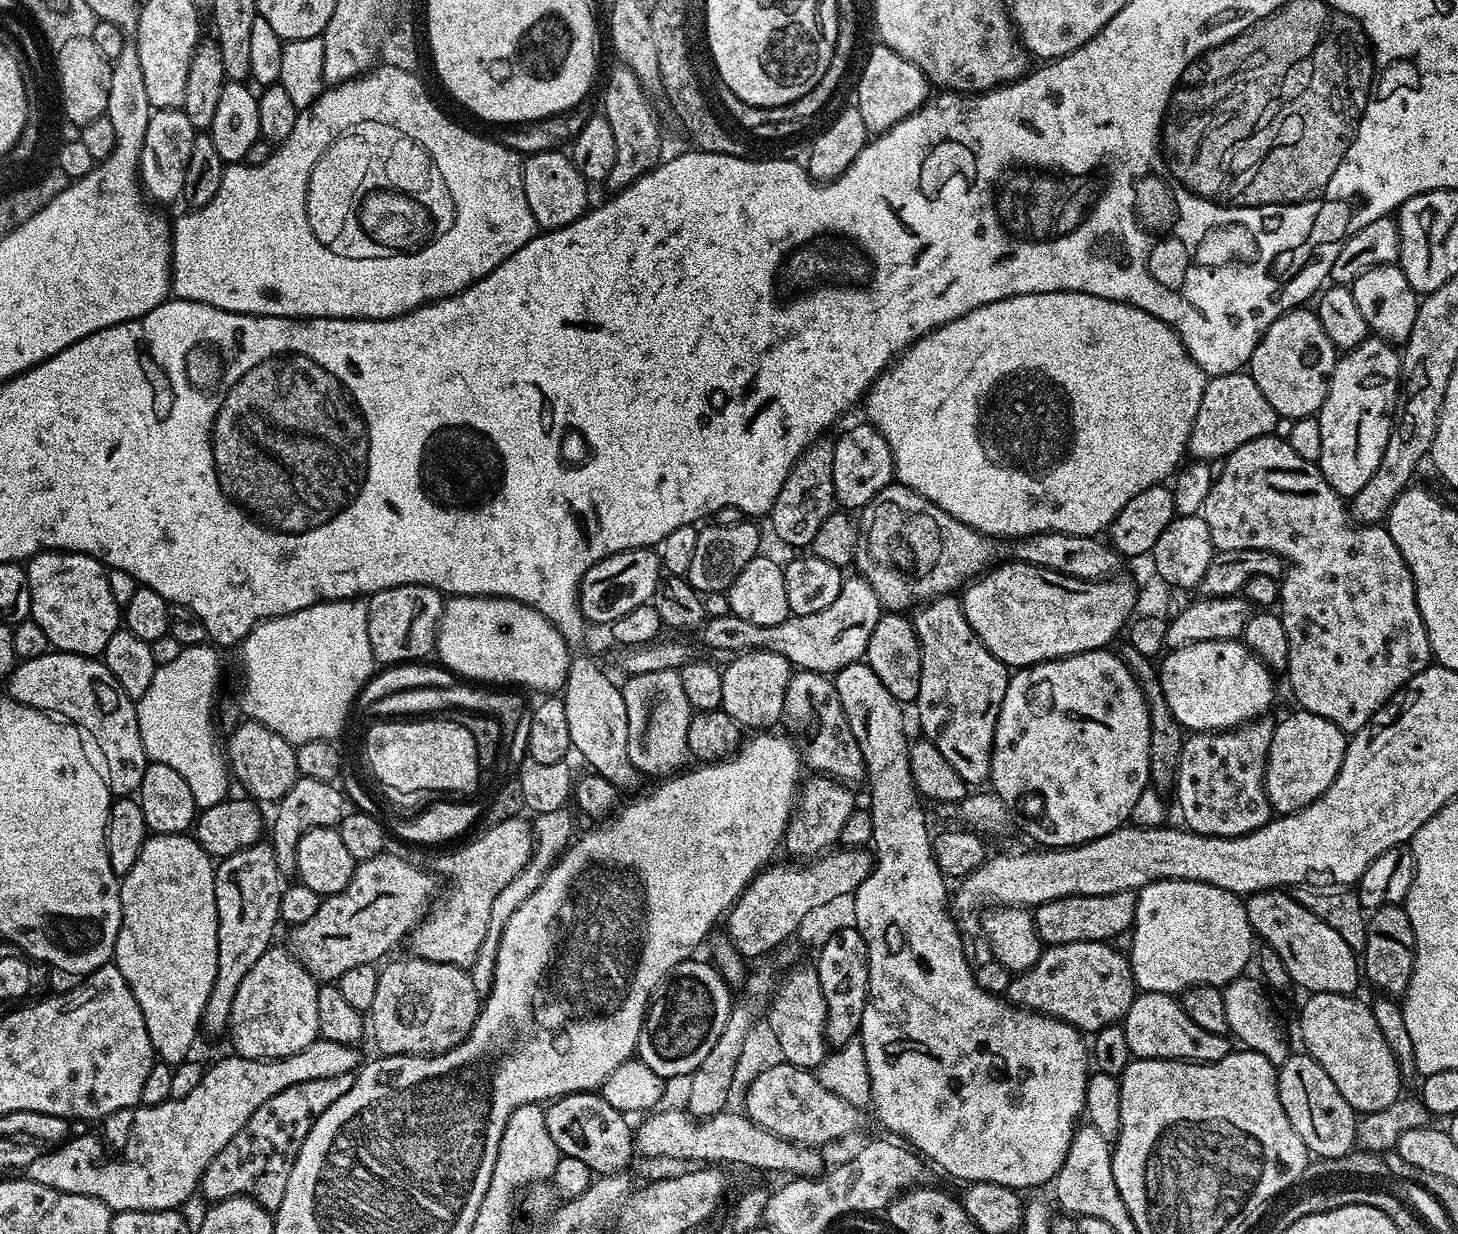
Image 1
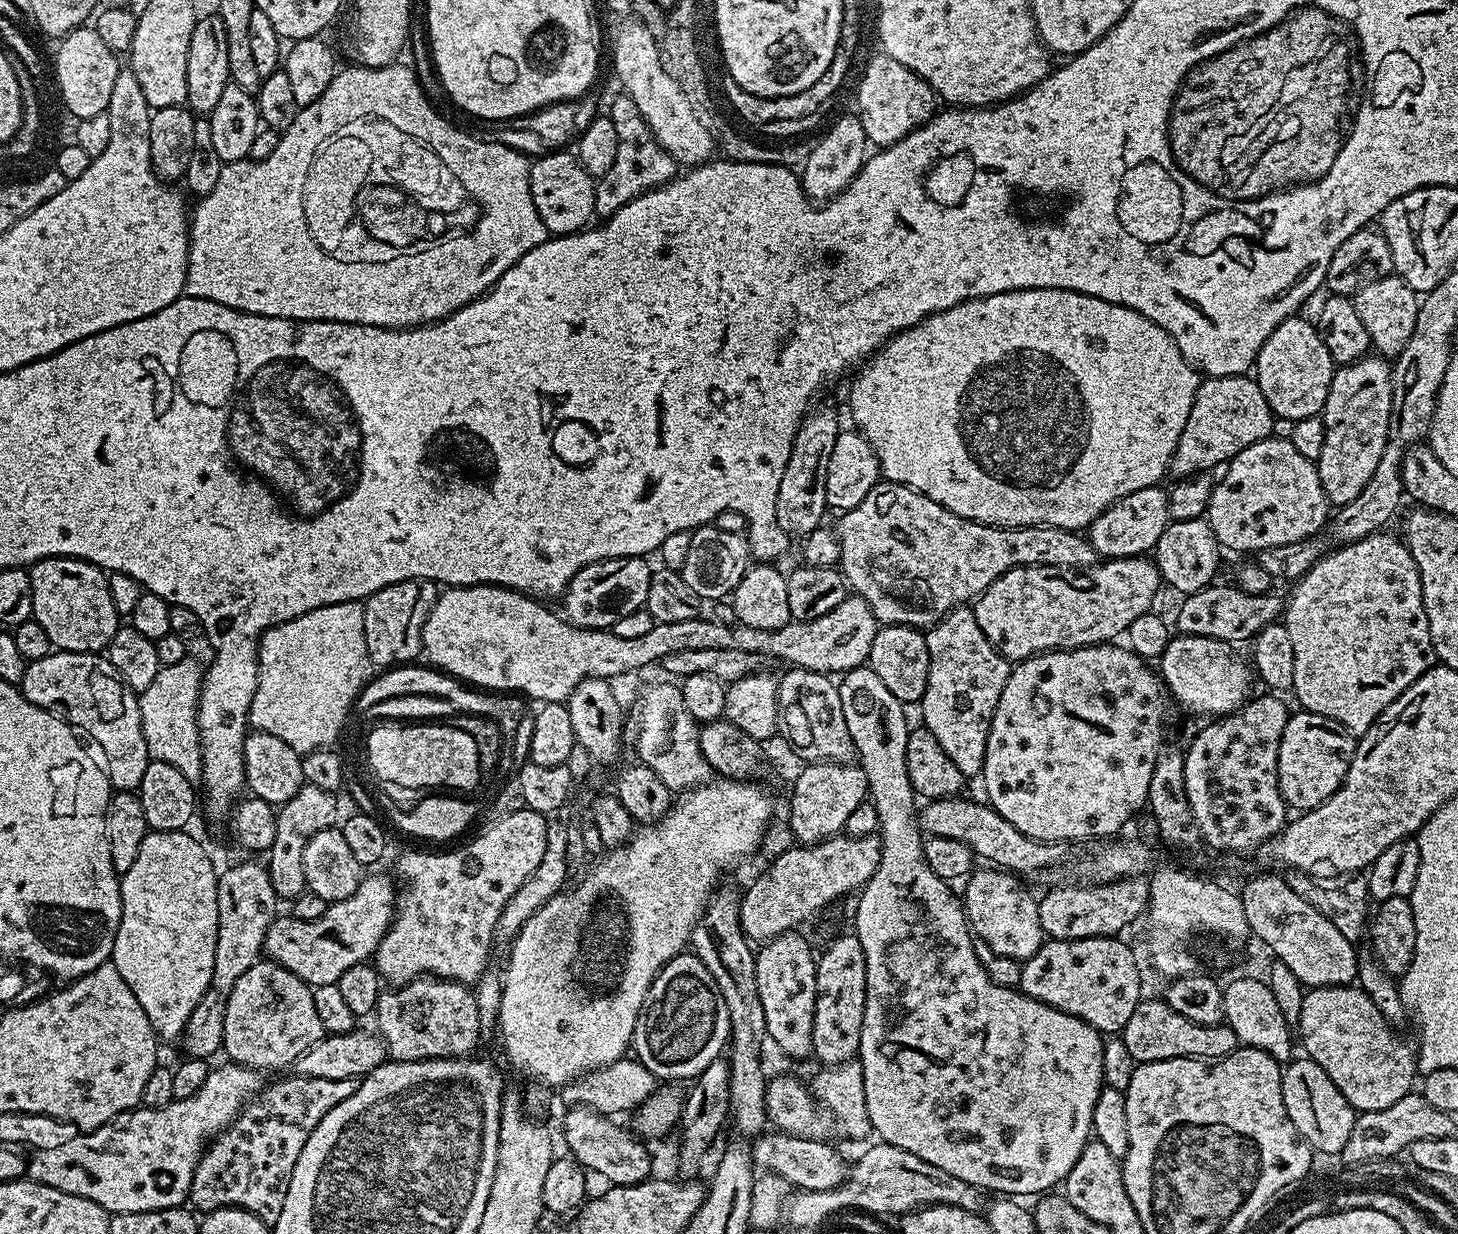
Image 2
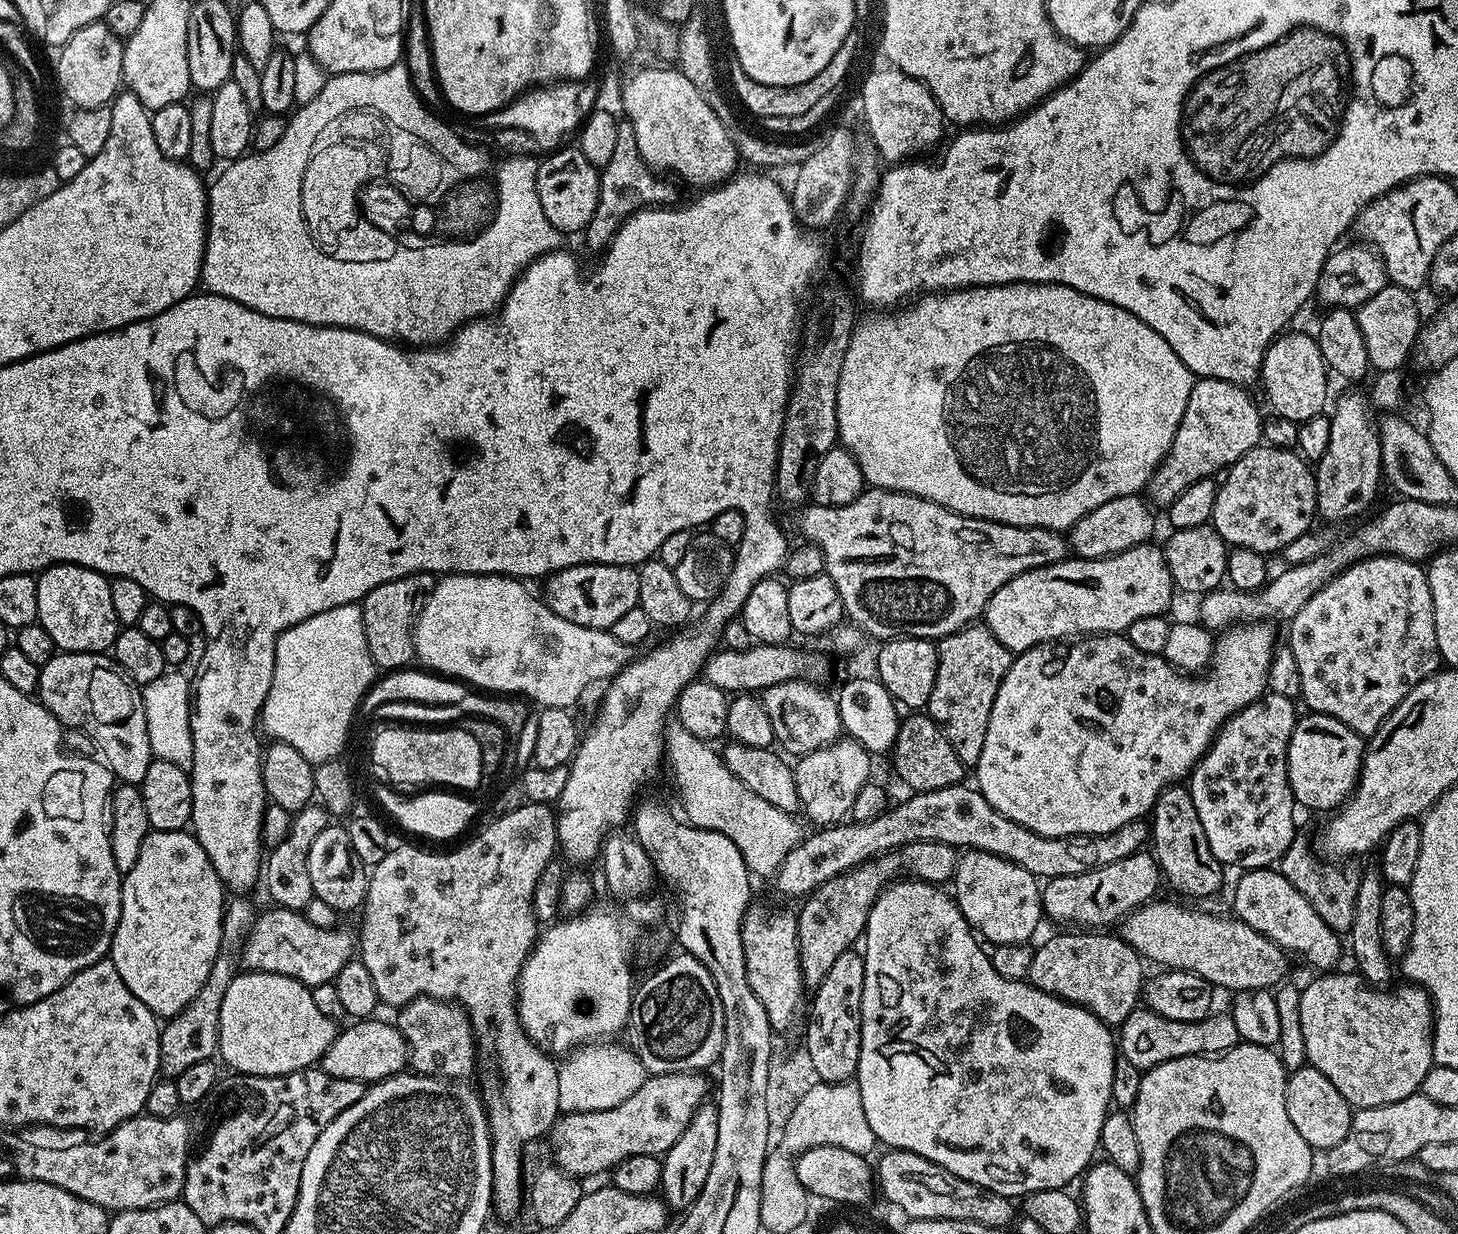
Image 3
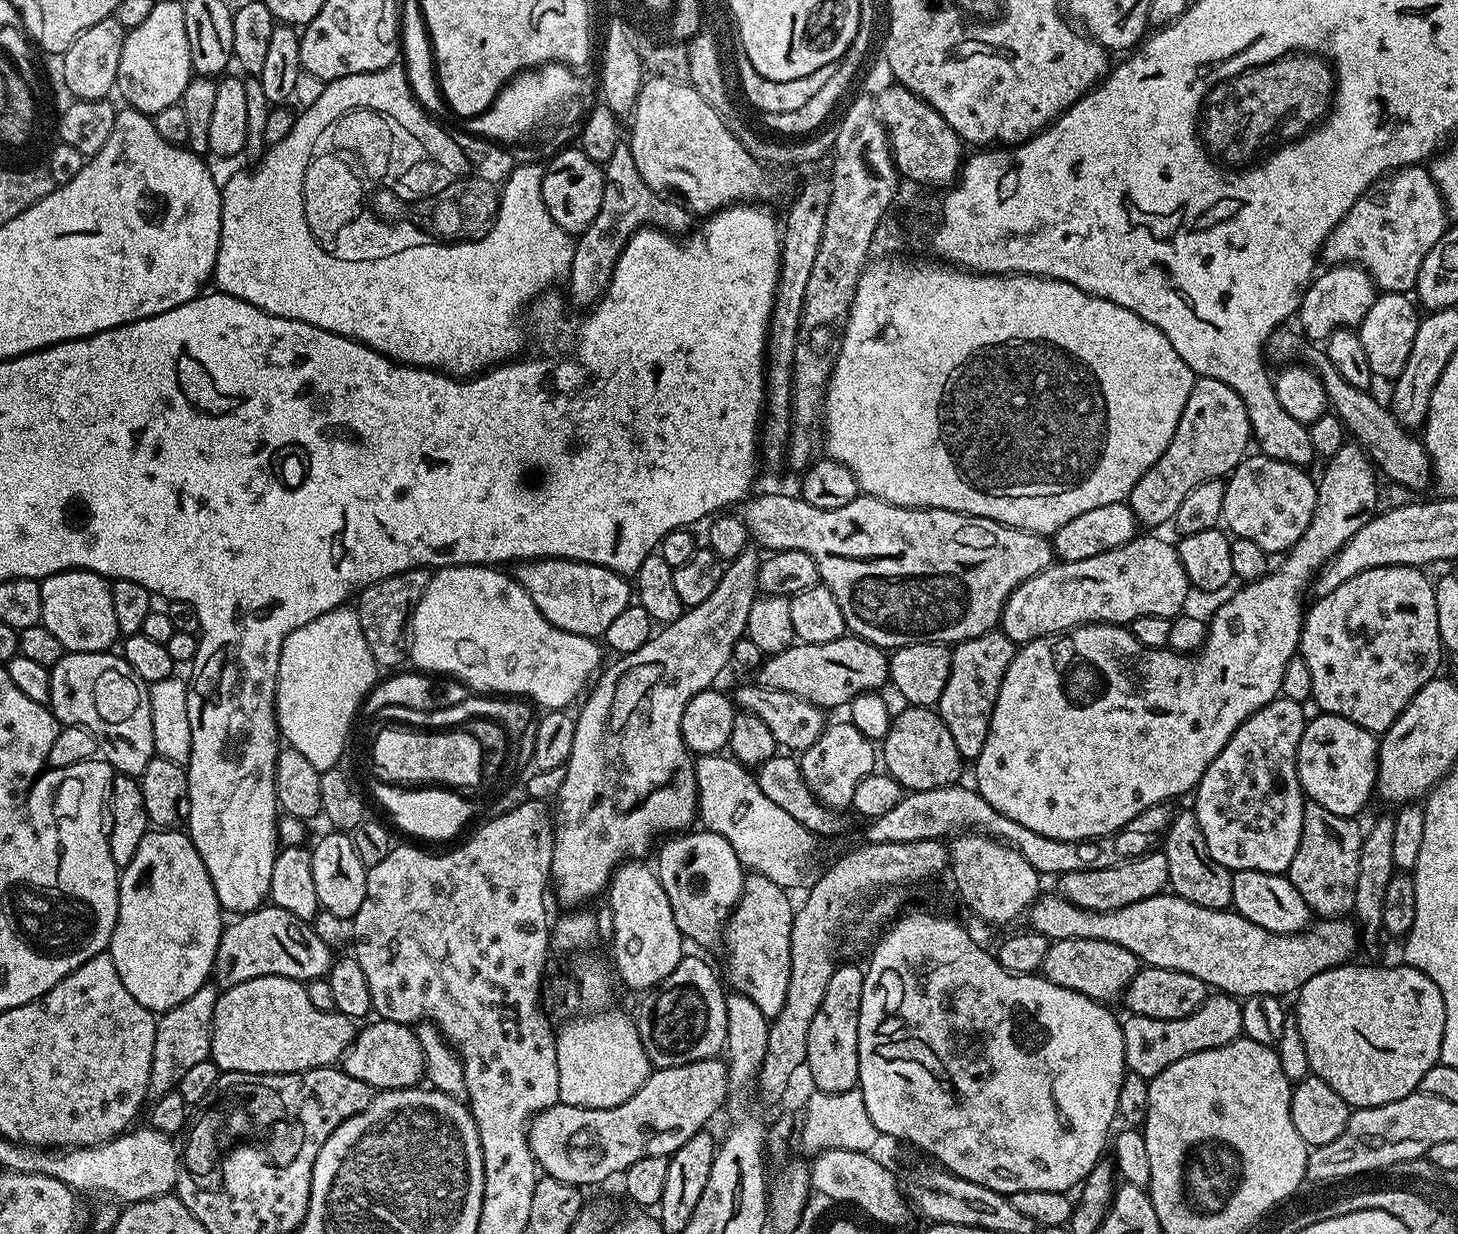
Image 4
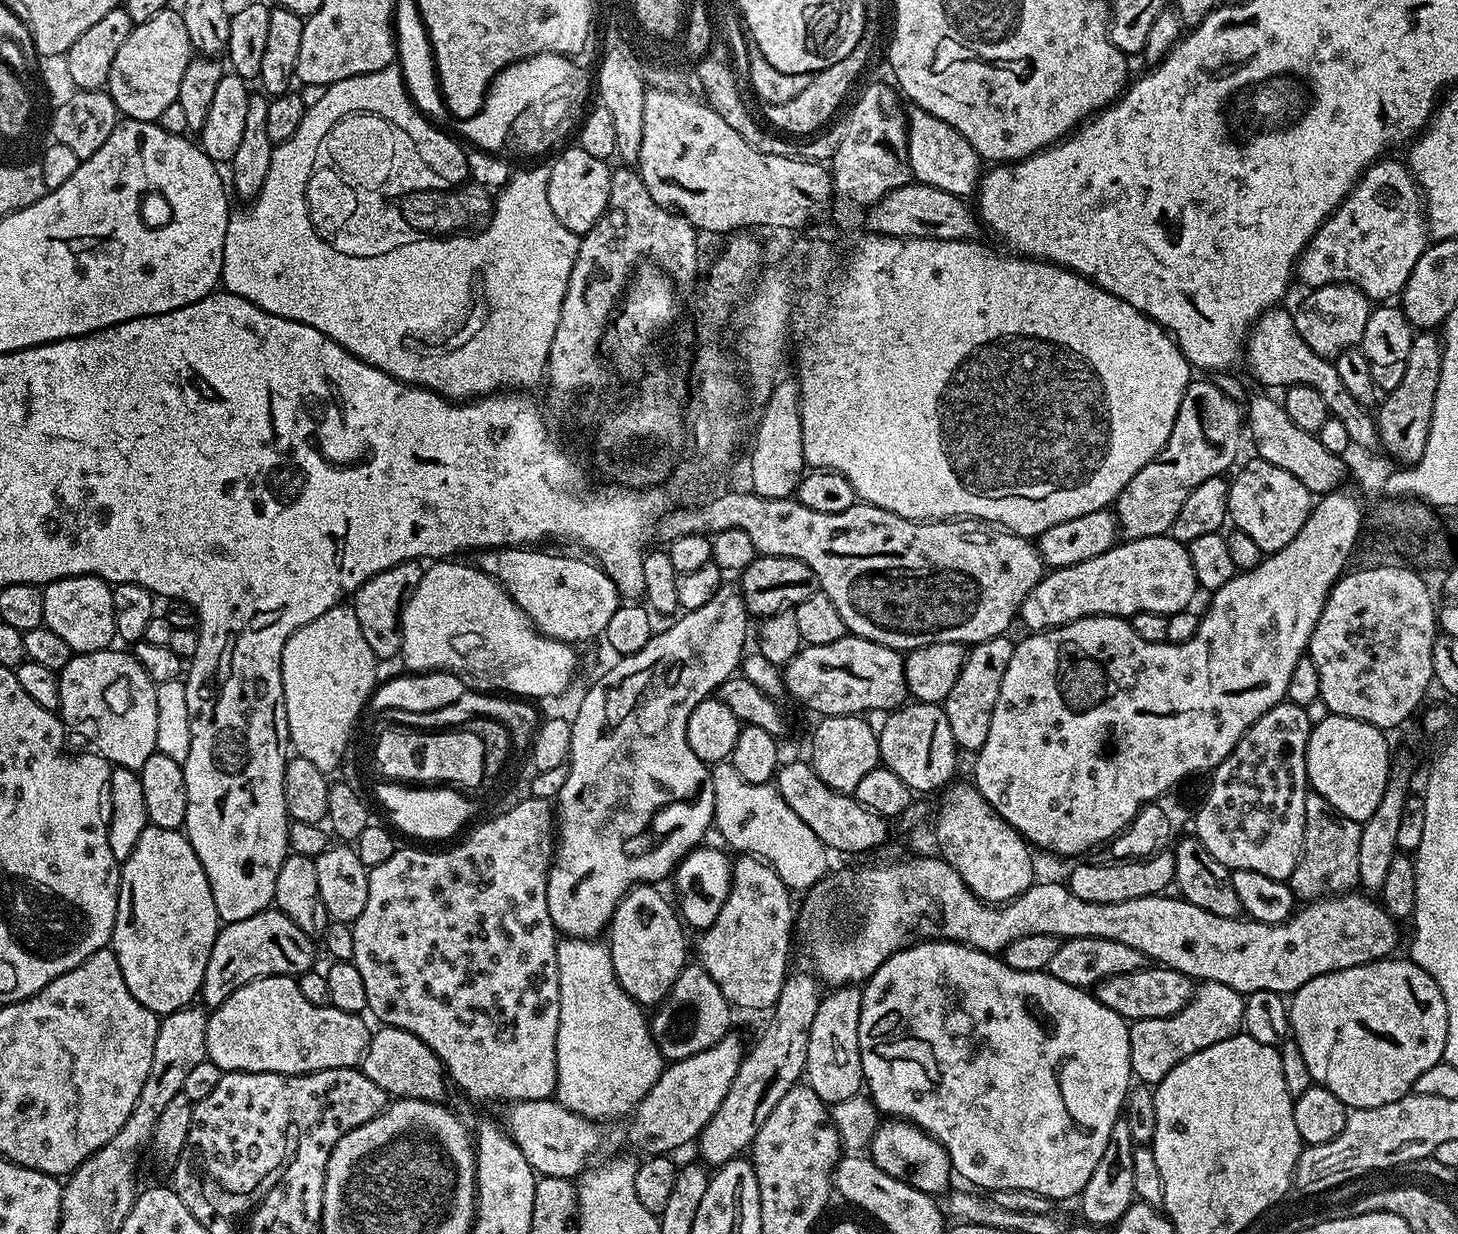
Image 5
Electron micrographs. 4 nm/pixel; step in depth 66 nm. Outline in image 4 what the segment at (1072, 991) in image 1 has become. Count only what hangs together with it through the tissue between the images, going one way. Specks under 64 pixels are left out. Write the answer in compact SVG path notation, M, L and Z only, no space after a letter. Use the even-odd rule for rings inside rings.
M1074 938L1051 941L1040 972L1050 982L1066 986L1066 990L1086 994L1086 998L1091 1000L1109 1002L1108 1000L1119 1001L1123 997L1124 988L1141 967L1140 961L1134 954L1130 954L1130 950L1122 950L1122 946L1114 946L1114 942L1098 942L1094 938Z

